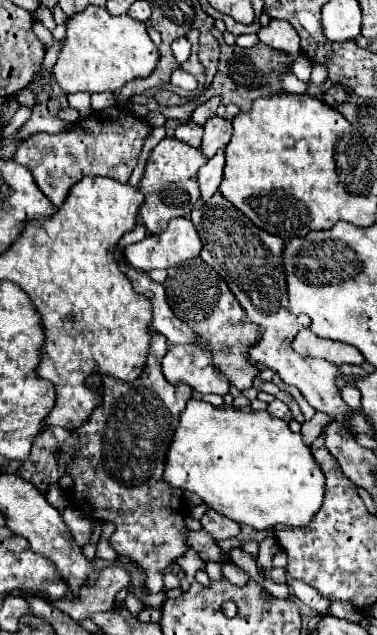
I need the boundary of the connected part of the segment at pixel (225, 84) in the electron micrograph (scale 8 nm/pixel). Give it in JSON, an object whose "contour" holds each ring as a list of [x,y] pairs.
{"contour":[[[211,28],[211,34],[217,38],[217,42],[221,46],[221,60],[219,60],[219,70],[217,70],[217,76],[213,82],[213,90],[215,90],[215,94],[223,96],[223,102],[227,102],[227,104],[233,102],[241,108],[241,112],[249,112],[253,100],[257,100],[261,96],[275,96],[275,94],[283,92],[279,80],[283,74],[291,72],[291,64],[293,64],[291,54],[279,52],[261,42],[253,48],[239,48],[237,44],[227,46],[217,28]]]}

